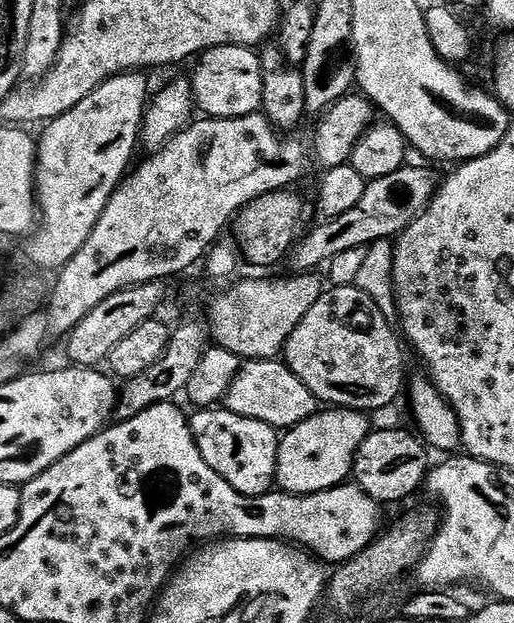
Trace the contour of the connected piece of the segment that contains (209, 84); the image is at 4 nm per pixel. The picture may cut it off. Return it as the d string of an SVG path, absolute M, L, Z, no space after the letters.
M216 45L196 58L191 80L193 99L206 118L246 117L258 112L263 99L261 58L248 45Z

